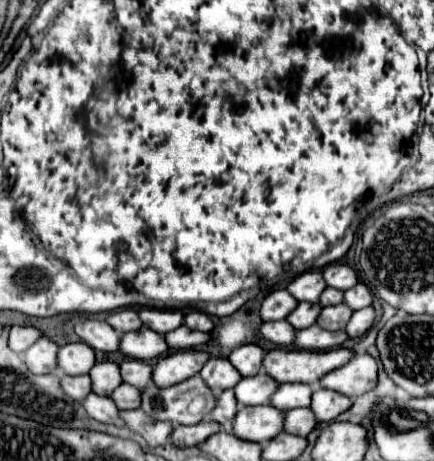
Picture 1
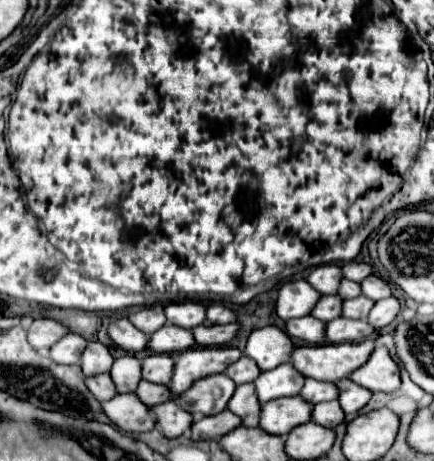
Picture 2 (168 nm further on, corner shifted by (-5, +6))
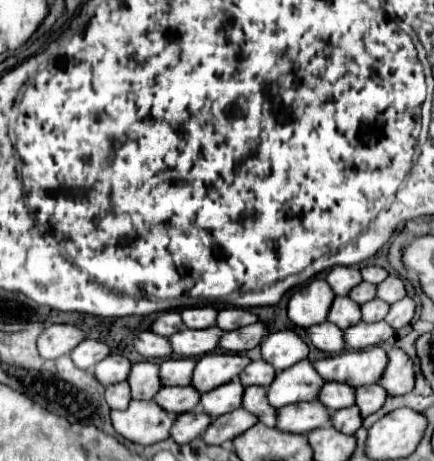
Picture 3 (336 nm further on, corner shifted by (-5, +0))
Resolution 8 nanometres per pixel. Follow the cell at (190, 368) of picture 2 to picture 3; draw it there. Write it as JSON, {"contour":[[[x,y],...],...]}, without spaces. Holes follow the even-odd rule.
{"contour":[[[208,353],[198,359],[192,385],[200,393],[212,391],[214,387],[238,377],[248,363],[250,359],[242,353]]]}

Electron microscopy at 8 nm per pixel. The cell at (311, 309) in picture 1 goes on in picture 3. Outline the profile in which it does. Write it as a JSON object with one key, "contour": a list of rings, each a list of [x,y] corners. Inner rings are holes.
{"contour":[[[336,297],[334,305],[328,313],[328,321],[336,323],[340,329],[352,327],[356,323],[362,321],[362,313],[360,313],[360,305],[350,301],[348,297]]]}

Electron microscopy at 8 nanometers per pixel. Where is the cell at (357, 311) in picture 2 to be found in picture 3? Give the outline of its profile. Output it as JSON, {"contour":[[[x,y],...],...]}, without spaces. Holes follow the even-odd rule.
{"contour":[[[372,299],[362,305],[362,321],[382,321],[390,311],[390,303],[382,303],[382,299]]]}

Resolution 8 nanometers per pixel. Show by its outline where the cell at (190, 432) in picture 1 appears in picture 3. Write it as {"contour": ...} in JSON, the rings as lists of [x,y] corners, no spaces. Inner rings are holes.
{"contour":[[[236,409],[232,413],[226,413],[210,423],[210,427],[204,431],[202,439],[208,445],[222,445],[224,441],[232,441],[234,437],[248,431],[252,425],[258,423],[256,415],[250,415],[246,409]]]}

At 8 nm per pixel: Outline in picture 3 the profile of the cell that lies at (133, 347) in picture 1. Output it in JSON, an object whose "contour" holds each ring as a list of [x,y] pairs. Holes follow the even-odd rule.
{"contour":[[[220,327],[208,329],[182,329],[170,337],[174,347],[174,357],[202,357],[218,349],[218,339],[222,339],[226,331]]]}

